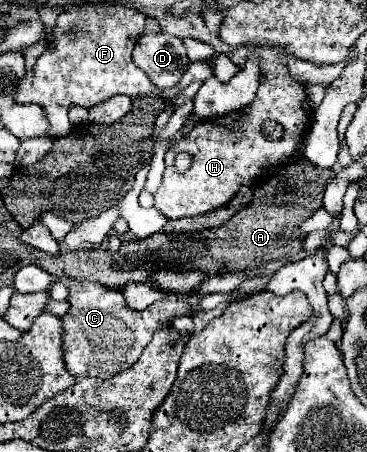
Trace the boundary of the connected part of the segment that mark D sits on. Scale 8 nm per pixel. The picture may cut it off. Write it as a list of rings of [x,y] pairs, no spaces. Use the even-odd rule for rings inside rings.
[[[167,33],[141,37],[133,49],[133,63],[149,75],[159,91],[175,87],[189,67],[183,41]]]

